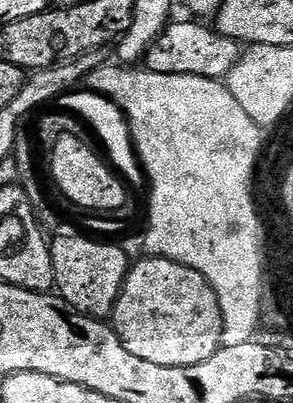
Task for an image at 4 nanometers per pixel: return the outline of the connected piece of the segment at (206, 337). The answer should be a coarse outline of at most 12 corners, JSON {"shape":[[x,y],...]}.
{"shape":[[132,264],[111,326],[135,357],[186,367],[220,349],[195,269]]}

